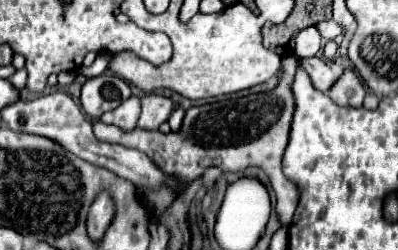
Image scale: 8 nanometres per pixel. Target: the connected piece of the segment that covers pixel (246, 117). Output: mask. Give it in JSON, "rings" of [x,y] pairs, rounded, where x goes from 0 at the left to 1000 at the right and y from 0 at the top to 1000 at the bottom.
{"rings":[[[729,220],[706,240],[706,272],[711,300],[698,324],[698,340],[683,364],[668,372],[643,372],[643,380],[618,380],[618,388],[583,388],[583,396],[563,396],[563,404],[543,404],[543,412],[518,412],[503,428],[477,428],[467,444],[467,484],[452,516],[452,532],[422,532],[407,540],[402,524],[362,524],[362,516],[337,516],[332,532],[312,532],[281,500],[266,500],[256,484],[236,492],[236,540],[251,564],[266,572],[302,572],[312,588],[337,588],[362,604],[377,644],[417,700],[432,700],[447,716],[447,776],[457,780],[472,732],[487,724],[492,708],[503,708],[513,692],[518,668],[538,660],[553,684],[608,684],[618,668],[653,668],[668,684],[668,700],[678,708],[683,756],[693,772],[693,852],[704,860],[709,900],[729,900],[739,836],[749,820],[754,796],[754,756],[709,692],[709,620],[714,596],[724,580],[724,548],[729,548],[729,500],[734,500],[734,460],[739,460],[739,380],[734,380],[734,324],[744,292],[744,236]]]}

